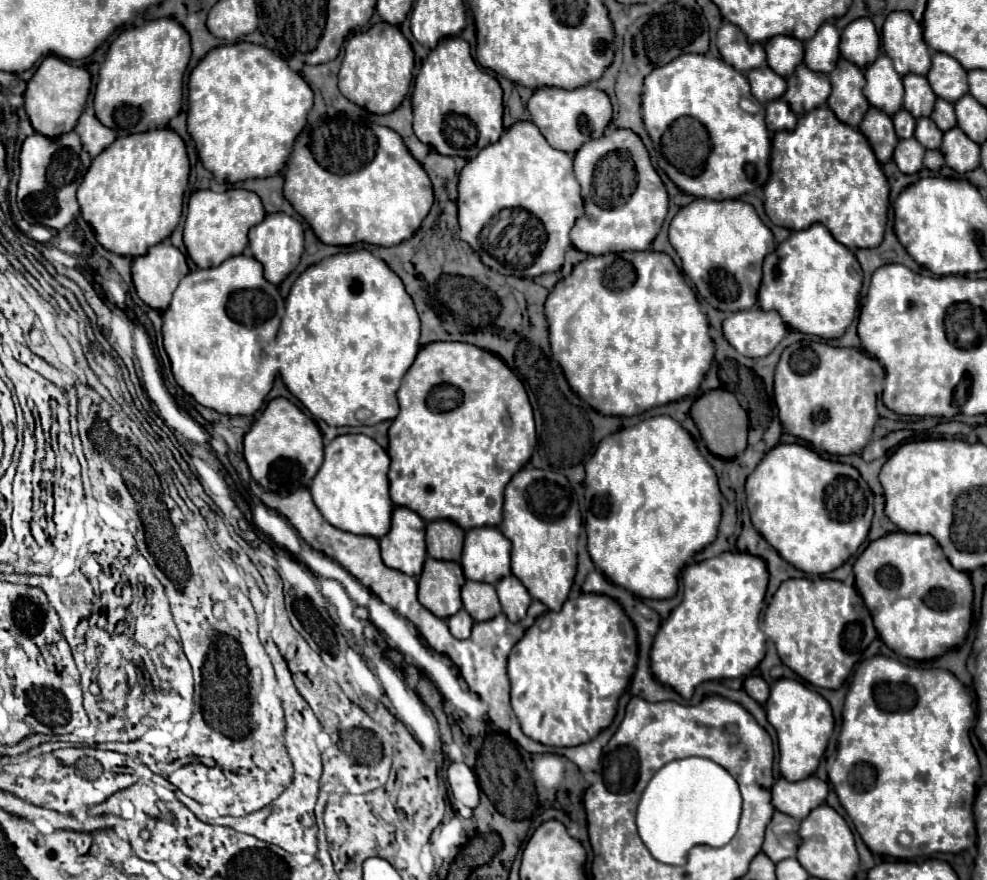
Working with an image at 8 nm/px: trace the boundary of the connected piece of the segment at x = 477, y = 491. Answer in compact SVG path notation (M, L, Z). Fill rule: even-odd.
M431 342L419 350L413 366L403 376L401 388L397 390L397 400L399 400L401 412L397 414L397 418L389 426L389 448L387 448L389 458L391 458L391 470L389 470L391 500L397 506L405 506L405 508L421 514L421 518L425 518L427 522L451 520L457 526L461 526L463 530L469 530L473 526L499 526L501 524L501 508L503 508L503 490L505 490L509 478L529 462L533 448L537 444L533 410L531 410L529 398L527 398L527 392L525 392L525 386L521 384L521 380L505 366L505 362L499 356L495 356L479 346L465 344L465 342Z

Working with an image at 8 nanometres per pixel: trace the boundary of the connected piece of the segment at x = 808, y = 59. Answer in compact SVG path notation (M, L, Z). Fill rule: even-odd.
M825 22L817 34L805 42L805 64L817 72L831 72L839 58L839 32L833 22Z

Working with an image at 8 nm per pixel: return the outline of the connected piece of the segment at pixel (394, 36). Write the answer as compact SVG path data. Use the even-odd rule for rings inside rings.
M377 22L369 30L359 30L347 38L345 58L339 70L339 90L345 98L373 114L395 110L413 80L413 50L401 30L387 22Z

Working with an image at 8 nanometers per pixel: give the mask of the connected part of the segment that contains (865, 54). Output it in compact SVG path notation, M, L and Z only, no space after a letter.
M869 18L853 20L841 36L841 54L855 66L869 66L879 54L879 34Z

